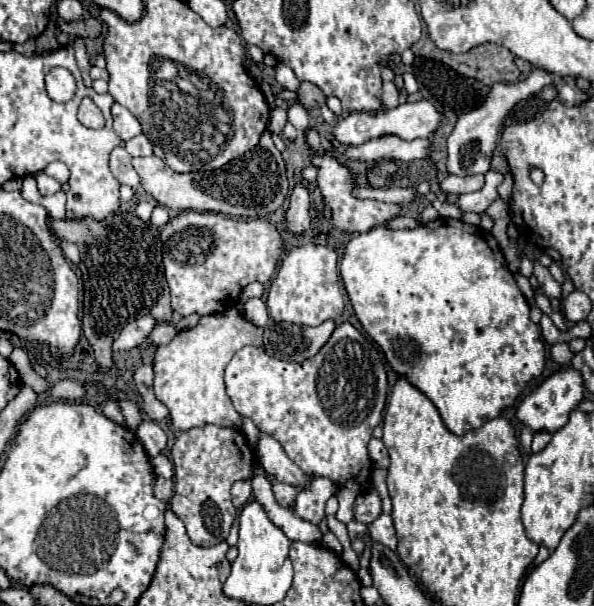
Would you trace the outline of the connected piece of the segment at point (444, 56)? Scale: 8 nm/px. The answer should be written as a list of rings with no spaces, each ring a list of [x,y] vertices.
[[[424,31],[424,37],[418,43],[414,43],[410,49],[414,55],[434,57],[446,63],[448,67],[452,67],[454,71],[458,71],[460,75],[474,77],[482,81],[484,85],[516,83],[520,77],[520,71],[514,63],[514,55],[494,43],[484,43],[482,47],[474,47],[468,53],[456,55],[456,53],[438,49],[434,41],[428,37],[428,33]]]

